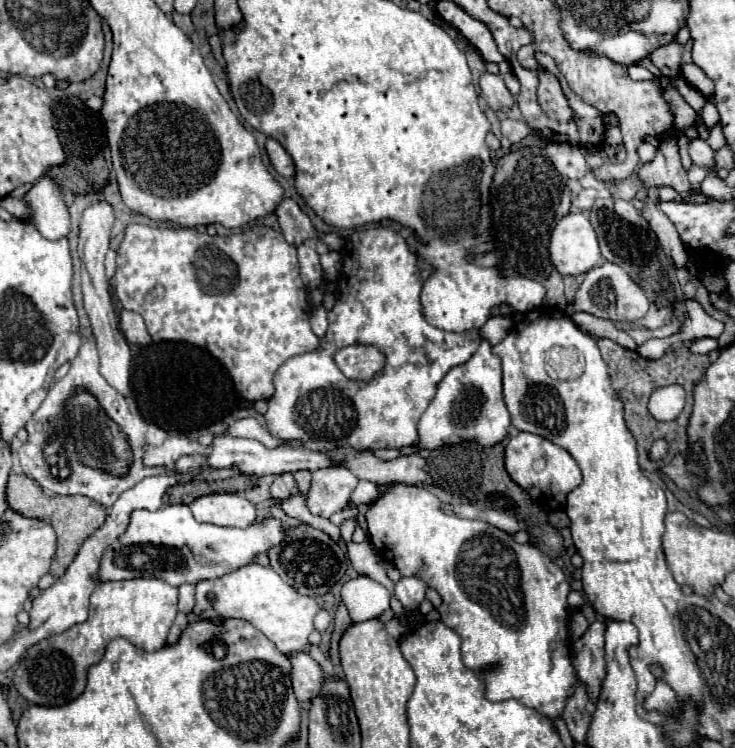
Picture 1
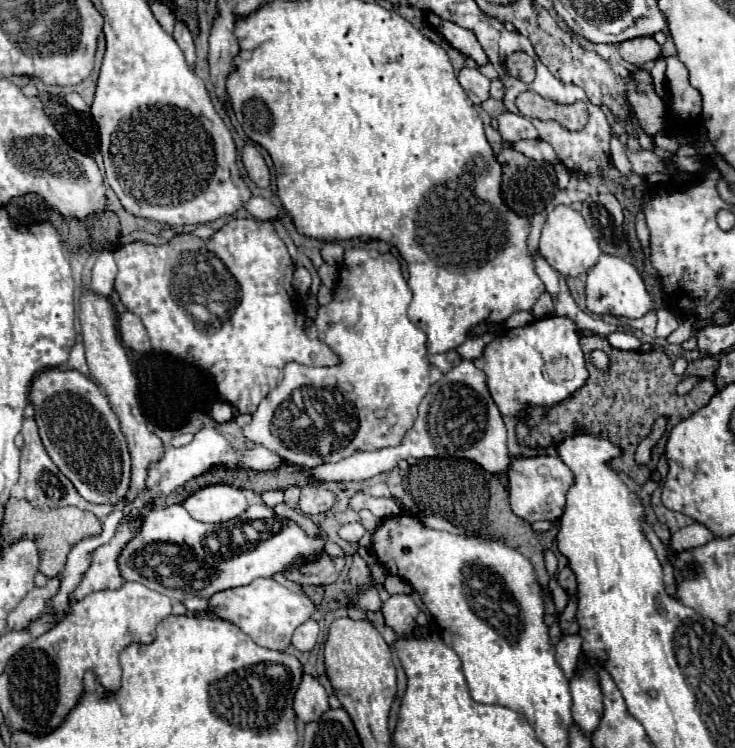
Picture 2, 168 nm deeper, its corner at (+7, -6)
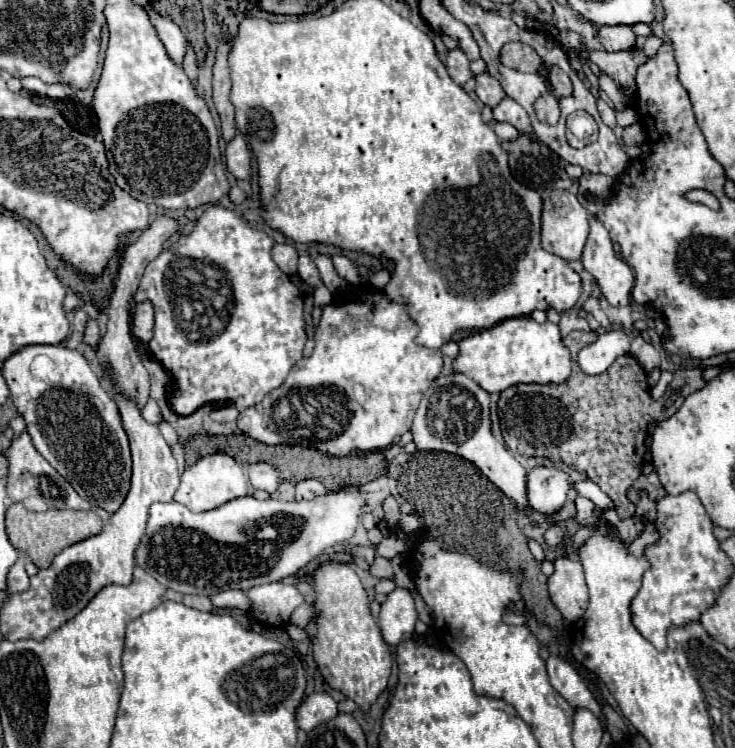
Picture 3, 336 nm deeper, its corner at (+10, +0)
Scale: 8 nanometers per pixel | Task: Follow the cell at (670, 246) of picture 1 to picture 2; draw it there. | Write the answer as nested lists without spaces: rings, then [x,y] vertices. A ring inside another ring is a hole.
[[[618,138],[612,140],[612,160],[614,160],[614,166],[620,170],[620,176],[622,176],[624,180],[628,180],[630,174],[632,174],[632,172],[630,172],[630,170],[632,170],[632,164],[628,162],[626,152],[624,152],[624,146],[620,144]]]

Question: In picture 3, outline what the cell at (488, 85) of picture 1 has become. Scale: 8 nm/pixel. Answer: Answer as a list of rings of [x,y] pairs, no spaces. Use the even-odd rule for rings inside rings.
[[[459,48],[449,50],[445,66],[447,66],[449,76],[451,76],[459,86],[463,86],[469,78],[473,78],[473,74],[471,74],[471,70],[469,70],[469,60],[467,60],[467,56],[465,56]]]

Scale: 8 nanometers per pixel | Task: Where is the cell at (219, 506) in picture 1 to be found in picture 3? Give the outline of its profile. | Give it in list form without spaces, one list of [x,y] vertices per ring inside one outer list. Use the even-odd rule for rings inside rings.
[[[211,454],[183,470],[181,484],[179,484],[173,500],[185,504],[193,512],[205,512],[205,510],[213,510],[233,498],[247,496],[247,494],[249,494],[249,480],[247,480],[241,464],[235,458],[231,458],[229,454]]]

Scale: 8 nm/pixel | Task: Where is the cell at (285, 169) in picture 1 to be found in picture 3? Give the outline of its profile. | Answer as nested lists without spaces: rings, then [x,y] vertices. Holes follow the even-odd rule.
[[[237,134],[225,148],[227,170],[237,180],[251,180],[251,152],[241,134]]]

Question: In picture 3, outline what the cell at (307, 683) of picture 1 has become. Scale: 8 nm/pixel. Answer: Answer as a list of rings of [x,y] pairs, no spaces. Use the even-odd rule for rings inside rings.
[[[313,692],[303,700],[303,704],[297,708],[297,724],[301,730],[311,732],[315,726],[333,720],[339,714],[337,702],[329,694]]]

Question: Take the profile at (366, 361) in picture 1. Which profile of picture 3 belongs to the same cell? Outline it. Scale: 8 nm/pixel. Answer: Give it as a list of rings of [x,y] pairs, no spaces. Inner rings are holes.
[[[209,206],[189,236],[163,250],[149,266],[135,294],[135,302],[153,300],[155,334],[149,342],[153,356],[173,376],[169,404],[181,416],[215,402],[231,402],[239,412],[263,400],[265,394],[279,388],[289,370],[303,358],[307,342],[303,294],[271,258],[273,238],[251,228],[233,210]]]

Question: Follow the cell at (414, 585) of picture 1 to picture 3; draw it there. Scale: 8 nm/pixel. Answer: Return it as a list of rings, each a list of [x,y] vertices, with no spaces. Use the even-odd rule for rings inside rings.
[[[395,588],[381,604],[379,626],[383,640],[389,646],[397,646],[399,642],[409,640],[415,632],[415,622],[417,622],[417,612],[411,592],[405,588]]]

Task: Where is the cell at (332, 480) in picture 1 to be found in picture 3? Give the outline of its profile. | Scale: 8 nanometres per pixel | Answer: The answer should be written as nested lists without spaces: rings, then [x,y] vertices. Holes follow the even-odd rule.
[[[301,480],[295,484],[295,488],[297,488],[295,492],[297,500],[311,500],[313,496],[321,496],[327,492],[319,480]]]

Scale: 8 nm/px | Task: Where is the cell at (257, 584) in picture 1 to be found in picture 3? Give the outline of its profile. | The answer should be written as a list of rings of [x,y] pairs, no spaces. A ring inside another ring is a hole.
[[[283,582],[261,584],[251,588],[247,594],[253,602],[251,614],[269,626],[287,626],[291,612],[303,602],[301,592],[295,586]]]

